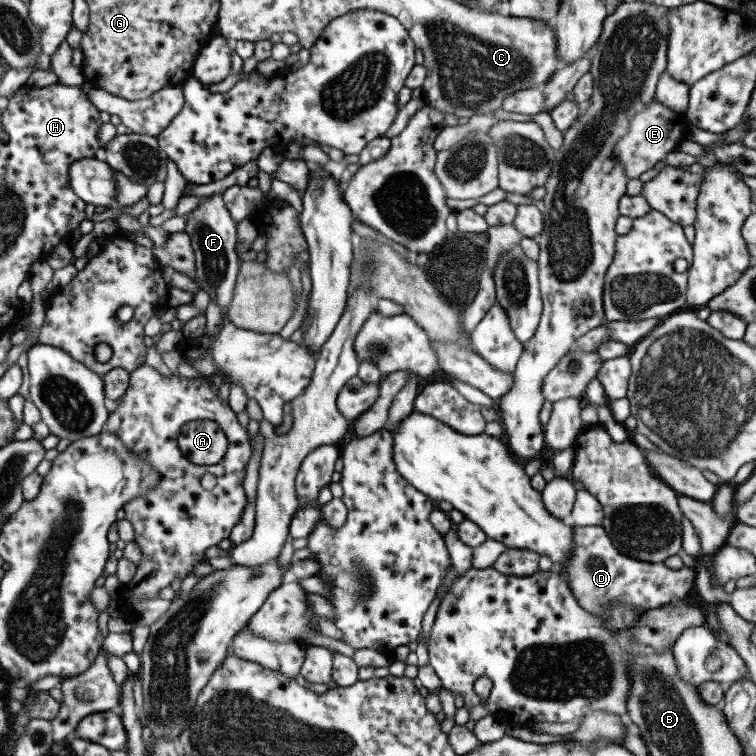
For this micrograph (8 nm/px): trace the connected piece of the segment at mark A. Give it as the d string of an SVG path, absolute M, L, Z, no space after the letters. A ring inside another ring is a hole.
M189 421L182 426L175 443L187 461L199 466L218 464L228 446L224 432L213 421Z

